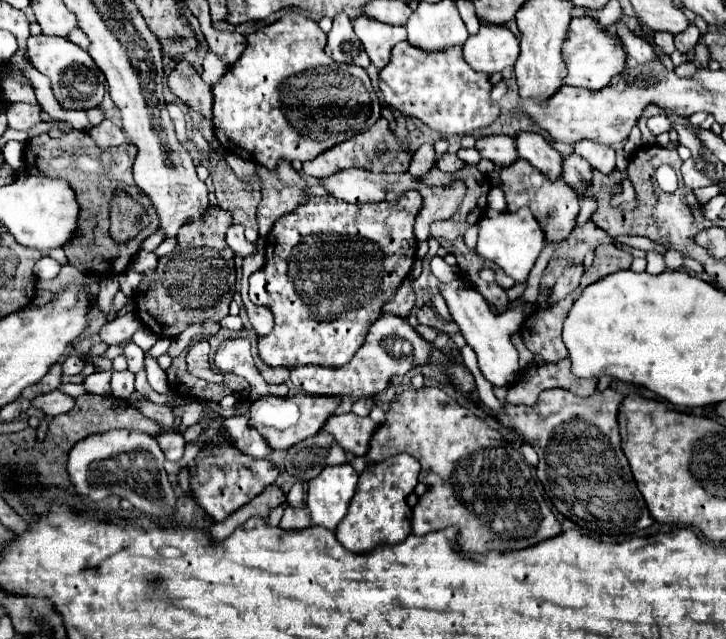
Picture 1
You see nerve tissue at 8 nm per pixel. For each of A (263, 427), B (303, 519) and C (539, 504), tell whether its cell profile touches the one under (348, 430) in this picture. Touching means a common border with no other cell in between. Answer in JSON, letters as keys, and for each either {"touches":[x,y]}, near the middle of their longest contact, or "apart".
{"A":{"touches":[326,421]},"B":"apart","C":{"touches":[370,440]}}

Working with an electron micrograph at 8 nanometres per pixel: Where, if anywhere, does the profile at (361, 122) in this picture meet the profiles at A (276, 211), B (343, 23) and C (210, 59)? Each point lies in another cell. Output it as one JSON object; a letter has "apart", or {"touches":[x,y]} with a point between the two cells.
{"A":{"touches":[275,168]},"B":{"touches":[335,60]},"C":{"touches":[220,77]}}

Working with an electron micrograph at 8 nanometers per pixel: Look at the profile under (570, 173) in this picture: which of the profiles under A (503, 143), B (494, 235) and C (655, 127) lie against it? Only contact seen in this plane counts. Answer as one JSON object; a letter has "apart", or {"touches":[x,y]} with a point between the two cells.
{"A":"apart","B":"apart","C":"apart"}

